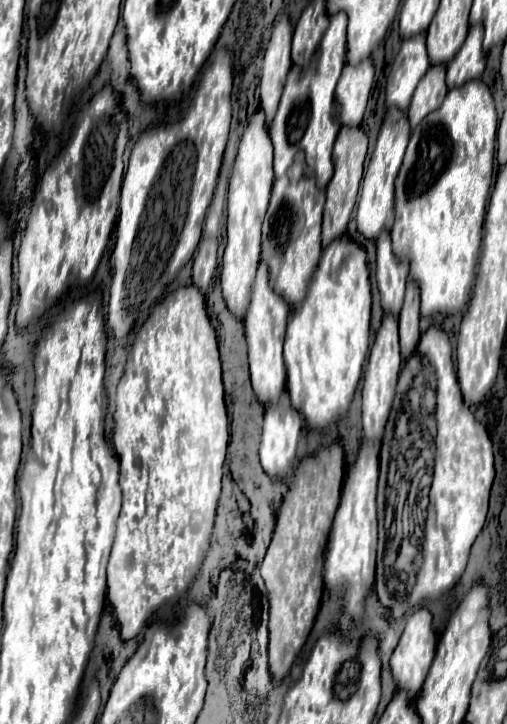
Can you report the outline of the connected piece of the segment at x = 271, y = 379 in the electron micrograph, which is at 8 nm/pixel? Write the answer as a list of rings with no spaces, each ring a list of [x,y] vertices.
[[[260,260],[256,280],[254,280],[254,286],[252,286],[250,304],[248,304],[248,310],[244,314],[244,334],[246,334],[246,342],[248,342],[248,366],[250,366],[252,390],[262,404],[276,404],[278,396],[286,388],[282,342],[284,342],[284,330],[286,330],[288,314],[290,314],[288,304],[284,302],[282,296],[278,296],[270,288],[268,266],[264,264],[264,260]]]

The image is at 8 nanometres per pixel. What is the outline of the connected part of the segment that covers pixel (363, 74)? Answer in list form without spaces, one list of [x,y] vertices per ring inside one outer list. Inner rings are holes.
[[[362,60],[352,66],[346,64],[336,86],[336,102],[340,104],[338,122],[346,126],[360,126],[370,88],[374,82],[374,64],[372,60]]]

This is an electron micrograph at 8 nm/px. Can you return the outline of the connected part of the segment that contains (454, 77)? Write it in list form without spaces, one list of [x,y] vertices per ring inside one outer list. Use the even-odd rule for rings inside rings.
[[[480,24],[470,26],[468,36],[458,50],[458,54],[446,66],[446,84],[448,88],[458,88],[468,80],[478,80],[486,66],[486,52],[482,48],[484,28]]]

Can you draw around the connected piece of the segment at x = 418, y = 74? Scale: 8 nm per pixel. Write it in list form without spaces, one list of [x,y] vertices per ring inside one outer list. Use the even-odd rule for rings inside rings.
[[[416,34],[402,40],[400,52],[394,60],[394,68],[386,84],[386,106],[408,110],[412,92],[420,78],[426,74],[428,66],[430,60],[426,54],[426,36]]]

